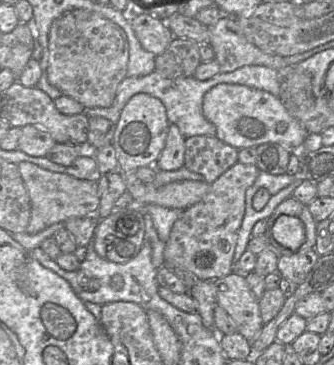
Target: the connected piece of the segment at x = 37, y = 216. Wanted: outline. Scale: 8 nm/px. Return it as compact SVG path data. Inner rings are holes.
M21 162L18 167L28 190L31 205L30 221L25 232L37 234L53 224L65 223L71 218L96 215L100 201L96 181L52 172L30 162Z

